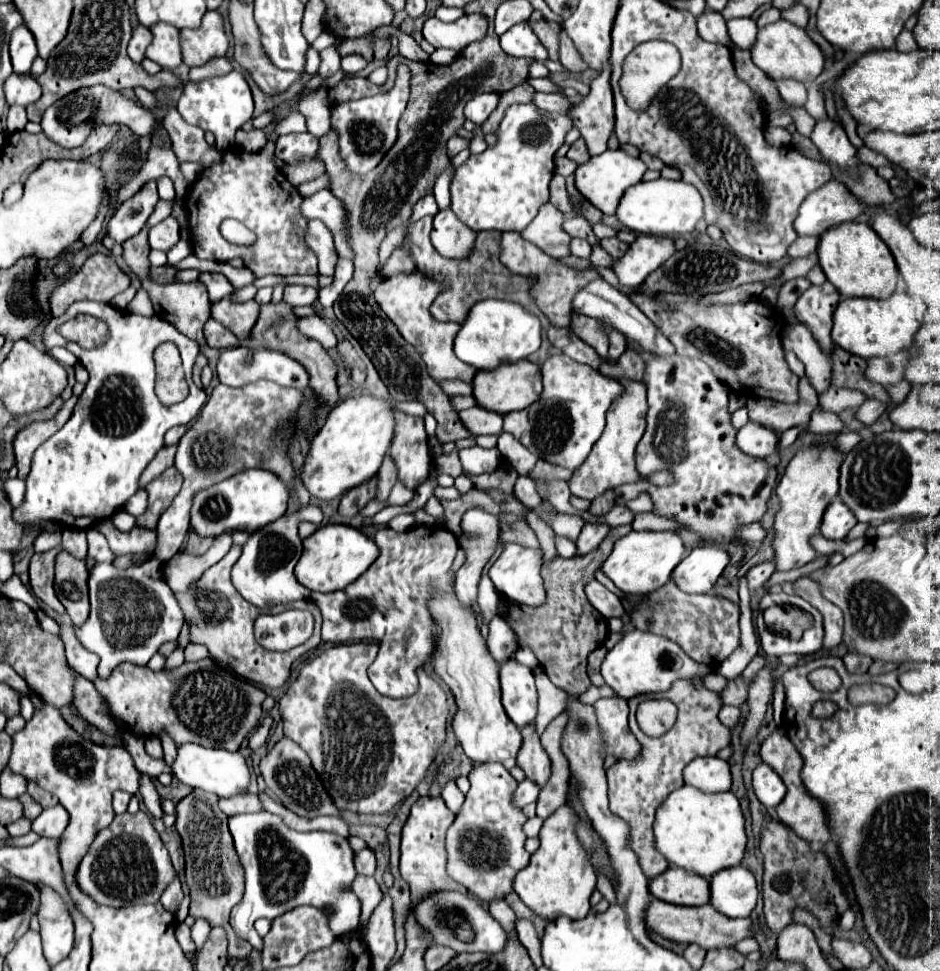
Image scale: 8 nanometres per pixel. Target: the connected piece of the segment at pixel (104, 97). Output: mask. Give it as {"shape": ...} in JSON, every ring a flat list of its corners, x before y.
{"shape":[[104,85,84,87,84,89,78,89,62,99,58,99,54,105,50,105,46,109,40,125,50,141,58,143,60,147,72,149,72,147,80,147,98,123,102,123,102,125,124,124,139,136,149,136,150,138,156,135,156,129,160,127,150,111,138,107,136,101,124,97,120,91,114,91]]}

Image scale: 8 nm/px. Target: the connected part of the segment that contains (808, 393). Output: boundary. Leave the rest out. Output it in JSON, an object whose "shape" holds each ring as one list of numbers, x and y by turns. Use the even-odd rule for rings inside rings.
{"shape":[[806,375,802,377,800,403,796,405,780,405,772,399,760,399,760,397,750,397,746,401,750,421,776,431,778,435,782,435,790,427,806,429,810,421,810,413,816,407,818,407,818,393]]}

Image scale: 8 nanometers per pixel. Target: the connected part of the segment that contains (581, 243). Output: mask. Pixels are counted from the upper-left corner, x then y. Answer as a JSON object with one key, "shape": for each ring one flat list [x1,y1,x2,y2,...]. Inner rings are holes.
{"shape":[[572,239,570,251,572,251,572,255,576,255,576,257,590,257,592,247,590,247,590,243,584,241,584,239]]}

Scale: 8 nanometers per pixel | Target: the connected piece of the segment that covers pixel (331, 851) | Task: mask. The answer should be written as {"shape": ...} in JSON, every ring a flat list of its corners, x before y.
{"shape":[[258,811,232,815,228,819,230,833,240,857,240,863,246,871,246,893,244,899,232,909,230,921,238,937,246,939,254,949,260,951,262,939,254,929,258,917,278,917,288,909,300,905,312,905,326,913,328,927,336,937,356,933,360,917,360,901,348,901,352,893,354,871,354,851,346,837,340,837,330,831,294,831,282,817]]}

